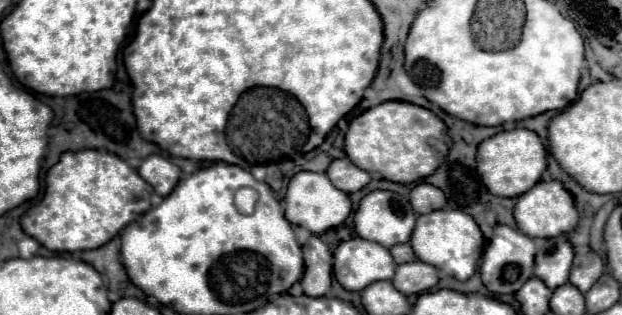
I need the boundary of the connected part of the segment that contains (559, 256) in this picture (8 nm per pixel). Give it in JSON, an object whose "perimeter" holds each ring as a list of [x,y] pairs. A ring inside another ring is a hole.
{"perimeter":[[[565,235],[551,239],[537,239],[535,277],[539,277],[549,289],[557,289],[569,281],[575,249]]]}

